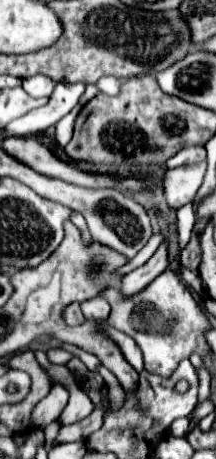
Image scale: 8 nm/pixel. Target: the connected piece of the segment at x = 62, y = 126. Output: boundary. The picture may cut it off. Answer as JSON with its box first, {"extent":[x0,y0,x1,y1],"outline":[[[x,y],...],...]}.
{"extent":[56,107,80,147],"outline":[[[76,107],[76,109],[72,109],[72,113],[68,113],[58,125],[56,125],[56,143],[60,145],[60,147],[66,147],[66,143],[72,139],[72,127],[74,127],[74,119],[76,119],[76,115],[78,115],[78,111],[80,111],[80,107]]]}

